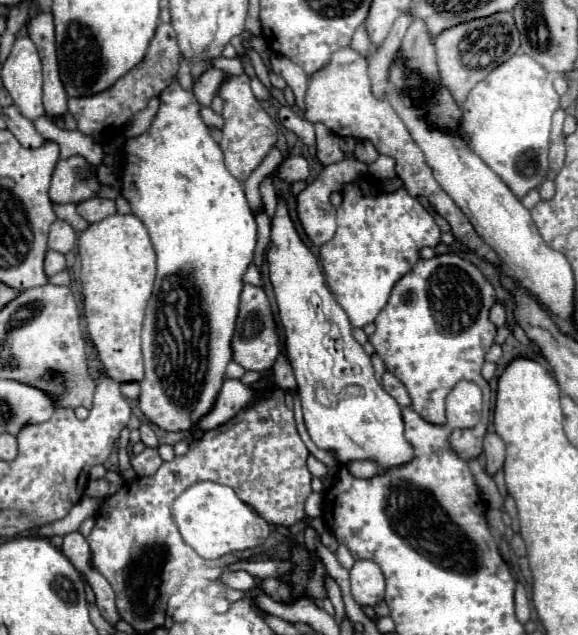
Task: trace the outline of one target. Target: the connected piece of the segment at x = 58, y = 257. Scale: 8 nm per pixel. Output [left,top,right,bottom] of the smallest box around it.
[44,251,66,277]

